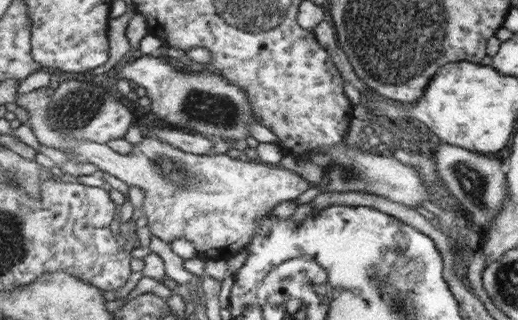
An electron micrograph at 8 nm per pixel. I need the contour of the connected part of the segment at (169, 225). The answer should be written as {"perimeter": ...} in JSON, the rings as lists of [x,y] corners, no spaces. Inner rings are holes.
{"perimeter":[[[39,88],[26,94],[17,95],[18,106],[28,111],[31,129],[37,137],[39,144],[53,147],[65,154],[70,152],[82,163],[92,163],[98,167],[99,171],[111,173],[125,181],[129,186],[136,185],[141,188],[145,197],[142,204],[144,214],[148,219],[150,231],[163,242],[171,239],[184,239],[191,241],[199,255],[228,255],[246,245],[246,239],[250,239],[255,233],[256,221],[260,216],[270,213],[270,211],[283,201],[290,201],[306,189],[311,189],[306,179],[300,179],[294,172],[286,170],[279,165],[266,167],[262,163],[252,158],[230,158],[226,154],[194,154],[186,153],[176,146],[170,146],[167,142],[159,139],[146,138],[142,140],[134,149],[134,153],[124,155],[116,153],[107,144],[98,144],[92,141],[80,141],[66,138],[66,135],[55,131],[47,123],[47,109],[51,102],[51,96],[45,88]]]}

